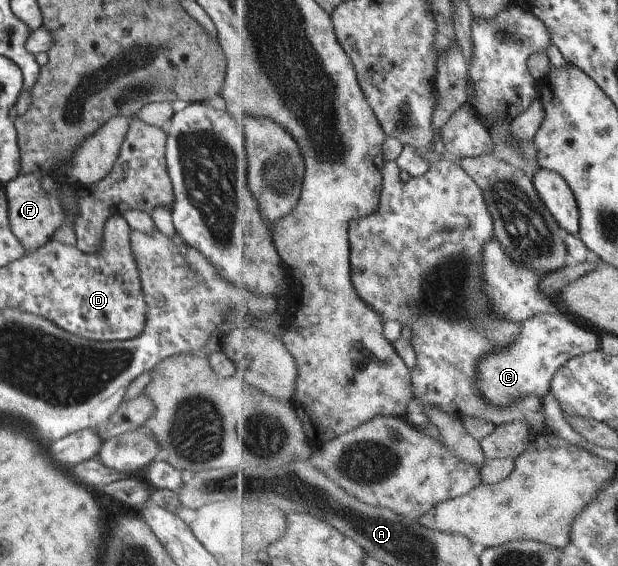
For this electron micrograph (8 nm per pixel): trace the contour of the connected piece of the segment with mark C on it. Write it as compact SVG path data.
M542 314L528 318L523 322L525 323L523 331L519 339L510 348L485 358L483 363L479 365L479 381L477 386L485 395L485 398L488 398L493 404L500 407L513 404L524 396L531 396L532 394L545 399L547 393L552 389L552 378L563 365L582 354L601 349L601 339L598 338L594 331L590 331L588 327L582 327L582 325L570 321L570 319L566 319L562 315Z

